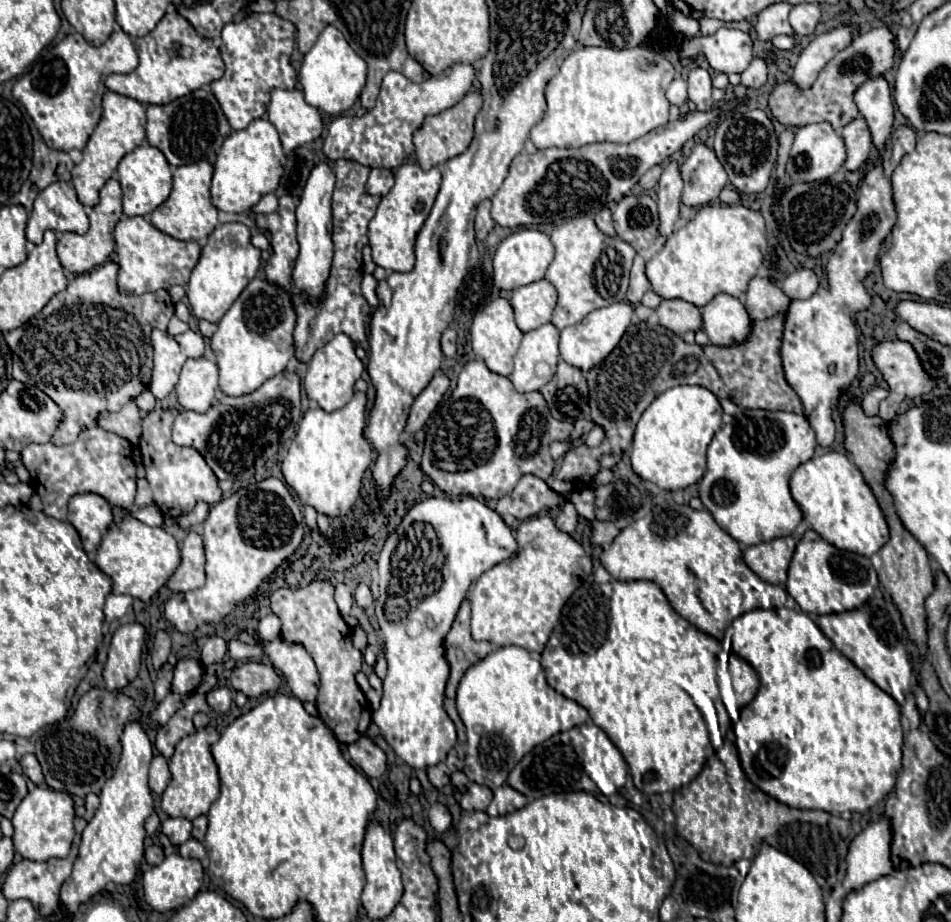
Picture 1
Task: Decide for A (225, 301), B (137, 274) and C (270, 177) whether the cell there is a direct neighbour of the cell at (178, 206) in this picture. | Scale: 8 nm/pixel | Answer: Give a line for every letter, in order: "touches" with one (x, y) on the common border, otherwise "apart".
A: touches (210, 234)
B: touches (171, 236)
C: touches (210, 188)

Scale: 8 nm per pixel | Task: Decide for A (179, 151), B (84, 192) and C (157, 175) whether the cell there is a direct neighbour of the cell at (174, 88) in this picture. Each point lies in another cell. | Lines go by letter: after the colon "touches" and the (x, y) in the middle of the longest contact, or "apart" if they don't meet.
A: touches (178, 97)
B: touches (126, 96)
C: apart

